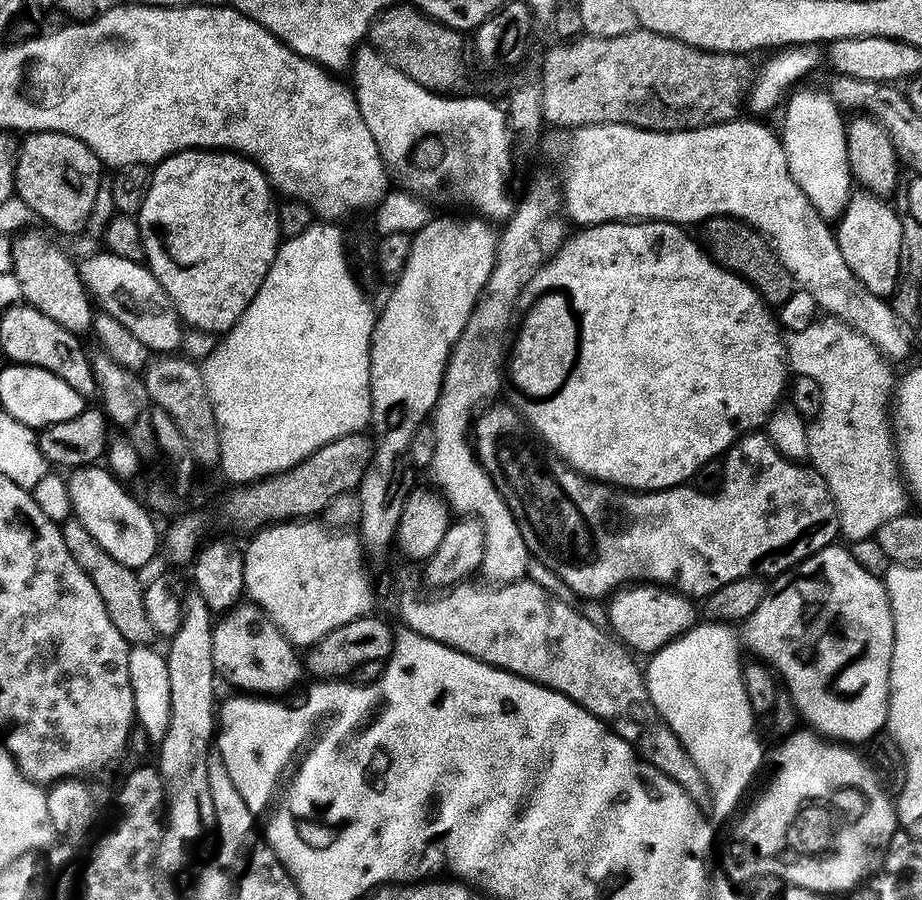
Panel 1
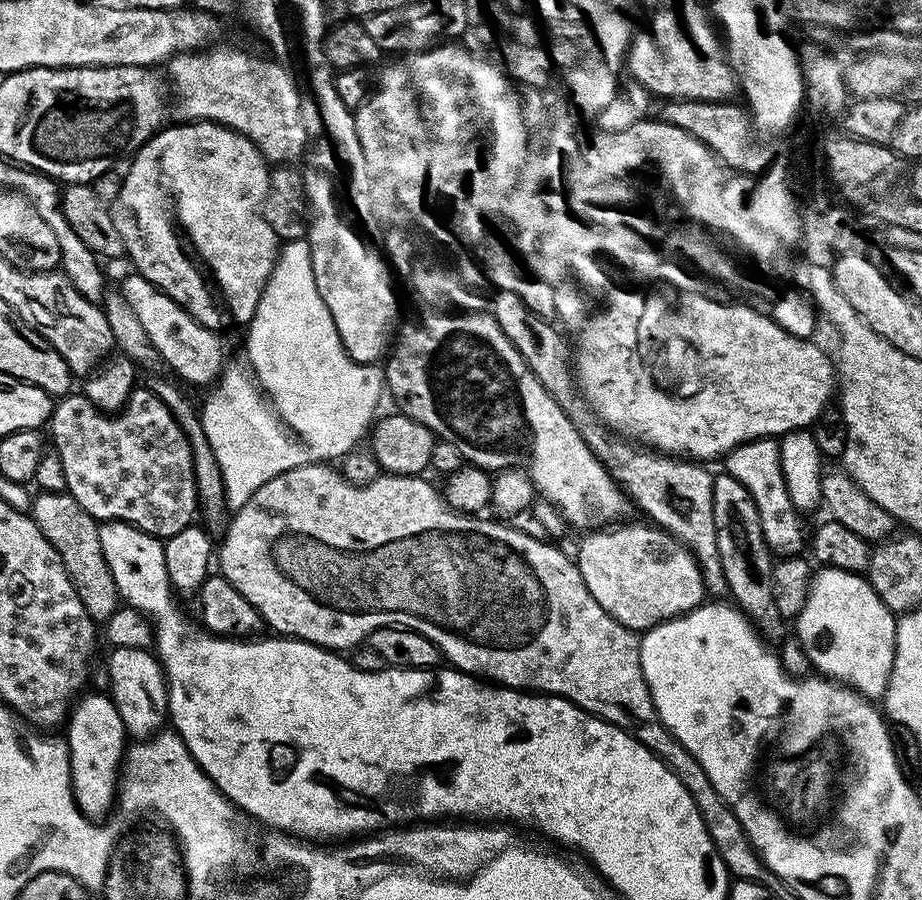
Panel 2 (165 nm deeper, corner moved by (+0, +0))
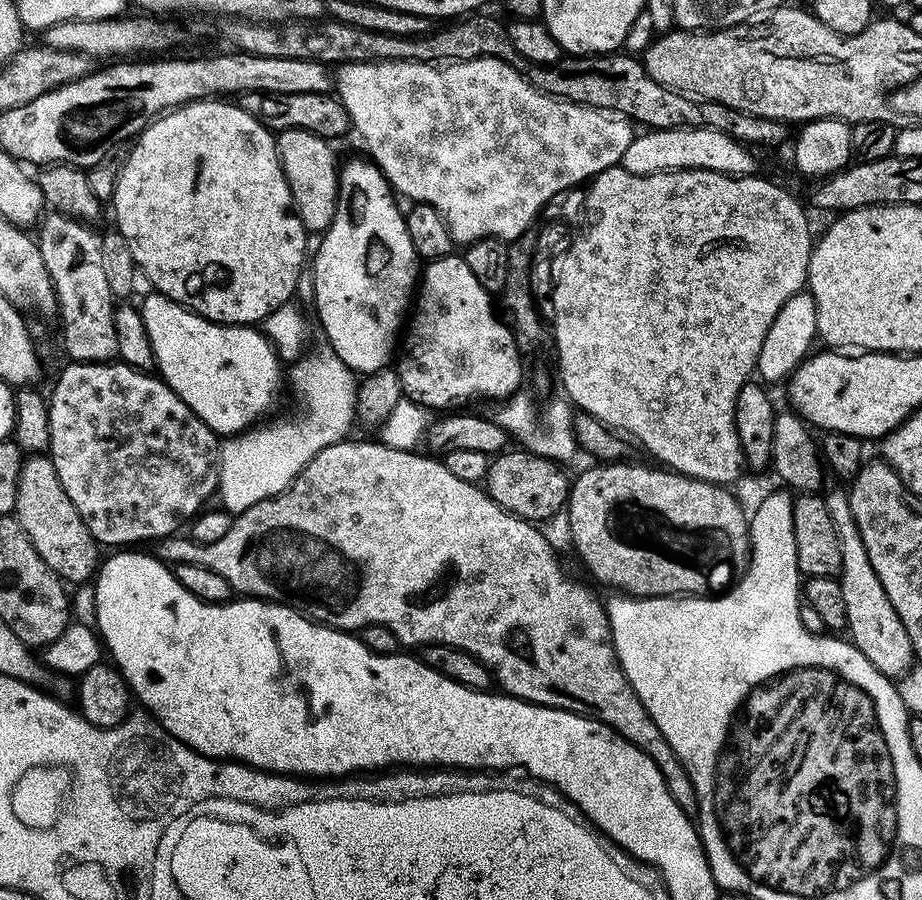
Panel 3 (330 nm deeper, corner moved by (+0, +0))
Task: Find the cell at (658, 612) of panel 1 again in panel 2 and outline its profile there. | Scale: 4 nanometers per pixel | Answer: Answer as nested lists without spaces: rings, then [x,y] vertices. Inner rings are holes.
[[[621,523],[619,526],[605,526],[589,531],[585,535],[588,537],[581,542],[580,549],[574,552],[576,568],[582,574],[582,582],[586,582],[586,590],[594,594],[594,602],[598,602],[598,606],[602,606],[602,610],[606,610],[610,618],[637,634],[643,634],[667,620],[682,618],[699,608],[706,600],[703,576],[691,550],[655,523],[645,523]]]

